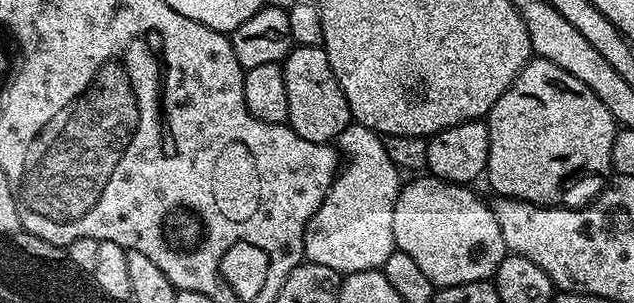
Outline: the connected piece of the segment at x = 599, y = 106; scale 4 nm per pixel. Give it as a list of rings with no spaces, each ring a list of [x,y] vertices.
[[[531,58],[524,69],[520,69],[500,101],[492,105],[488,126],[490,144],[484,179],[490,182],[495,196],[519,199],[525,203],[558,205],[563,202],[562,194],[569,183],[585,175],[602,175],[611,170],[612,141],[616,134],[612,113],[608,113],[604,101],[600,101],[584,81],[576,81],[572,73],[564,73],[560,65],[552,65],[552,61],[547,59]]]

